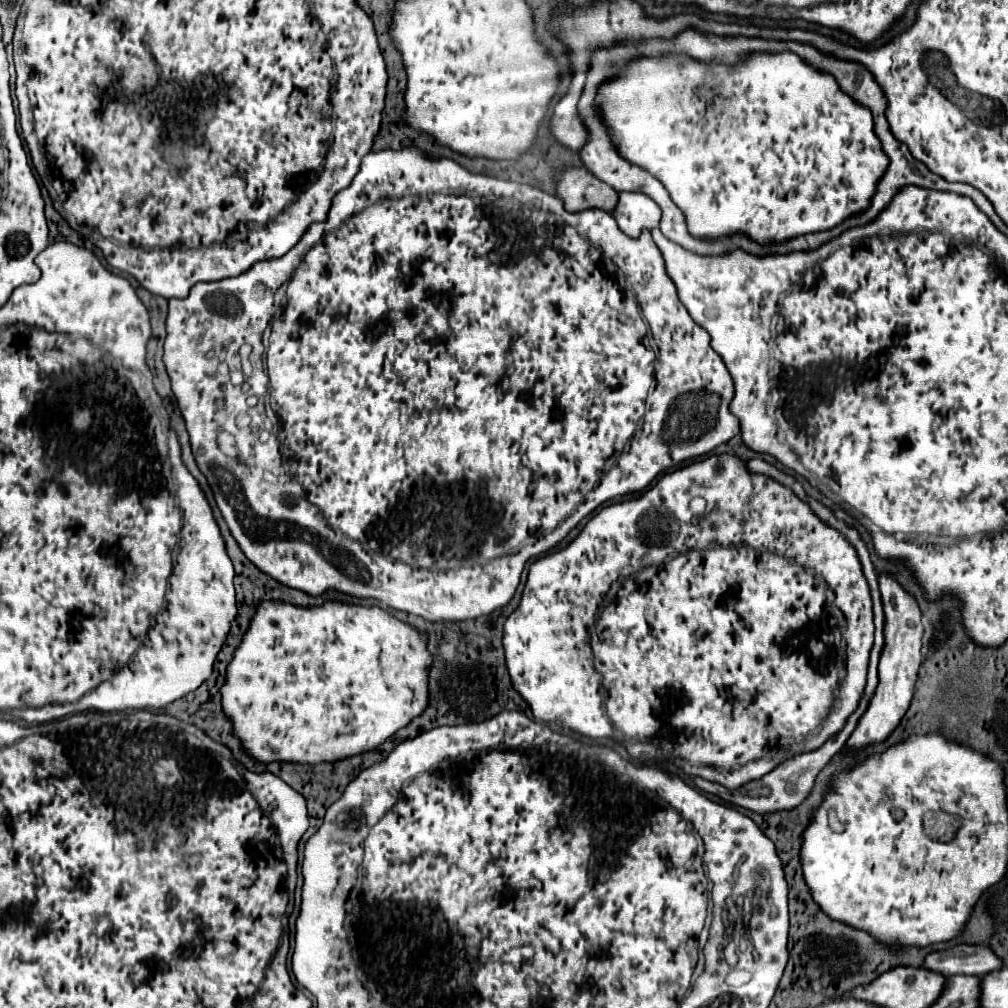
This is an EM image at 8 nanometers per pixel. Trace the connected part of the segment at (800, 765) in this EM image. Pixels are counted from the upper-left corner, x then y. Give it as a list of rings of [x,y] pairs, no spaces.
[[[754,458],[754,460],[750,460],[748,464],[748,470],[752,472],[752,474],[764,474],[764,476],[770,476],[770,478],[774,478],[774,480],[778,480],[780,484],[784,484],[784,486],[788,486],[802,502],[806,502],[810,508],[812,508],[812,512],[818,516],[818,518],[822,518],[822,522],[826,522],[826,524],[830,524],[832,528],[836,528],[836,530],[840,530],[842,534],[846,534],[846,540],[850,540],[850,544],[856,548],[856,552],[858,552],[858,558],[860,558],[860,562],[862,562],[862,572],[864,572],[864,576],[866,576],[866,580],[868,580],[868,584],[870,584],[870,594],[872,594],[872,604],[874,604],[874,626],[876,626],[876,632],[874,632],[874,648],[870,650],[870,668],[868,668],[868,682],[866,682],[866,688],[864,688],[864,696],[862,696],[862,700],[858,702],[858,708],[850,714],[850,718],[846,720],[846,724],[844,724],[844,728],[838,732],[838,734],[834,734],[834,736],[830,736],[820,748],[816,748],[816,750],[812,750],[812,752],[804,752],[804,754],[798,754],[798,756],[794,756],[794,758],[790,758],[790,760],[786,760],[786,762],[782,762],[782,764],[778,764],[778,768],[774,768],[774,770],[770,770],[768,774],[764,774],[762,778],[758,778],[758,780],[752,780],[752,782],[746,782],[744,786],[740,786],[740,788],[736,788],[736,790],[730,790],[730,788],[726,788],[726,786],[722,786],[722,784],[716,784],[716,782],[710,782],[710,780],[704,780],[704,778],[700,778],[700,776],[696,776],[694,778],[694,784],[700,788],[700,790],[704,790],[704,792],[708,792],[708,794],[716,794],[716,796],[720,796],[722,800],[726,800],[726,802],[730,802],[730,804],[736,804],[736,806],[742,806],[742,808],[748,808],[748,810],[754,810],[754,812],[760,812],[760,814],[766,814],[766,812],[776,812],[776,810],[792,810],[794,806],[798,806],[806,796],[808,796],[808,792],[812,790],[812,786],[814,786],[814,778],[816,778],[816,774],[828,764],[828,760],[846,744],[846,740],[850,738],[850,734],[854,732],[854,728],[856,728],[856,722],[858,722],[858,718],[862,716],[862,712],[866,712],[866,706],[870,704],[870,696],[874,696],[874,688],[876,688],[876,684],[878,684],[878,658],[880,658],[880,652],[882,652],[882,644],[884,644],[884,634],[882,634],[882,628],[884,628],[884,612],[882,612],[882,600],[880,600],[880,590],[878,590],[878,576],[874,574],[874,568],[872,568],[872,562],[870,562],[870,554],[868,554],[868,550],[866,550],[866,544],[860,540],[860,536],[858,536],[858,532],[854,530],[854,528],[850,528],[850,526],[846,526],[844,522],[840,522],[840,520],[836,520],[834,518],[834,514],[826,508],[826,506],[822,506],[820,502],[814,502],[810,496],[806,496],[804,494],[804,488],[802,488],[802,484],[800,482],[796,482],[792,476],[788,476],[788,474],[784,474],[784,472],[780,472],[778,468],[774,468],[774,466],[770,466],[768,462],[764,462],[762,458]]]

